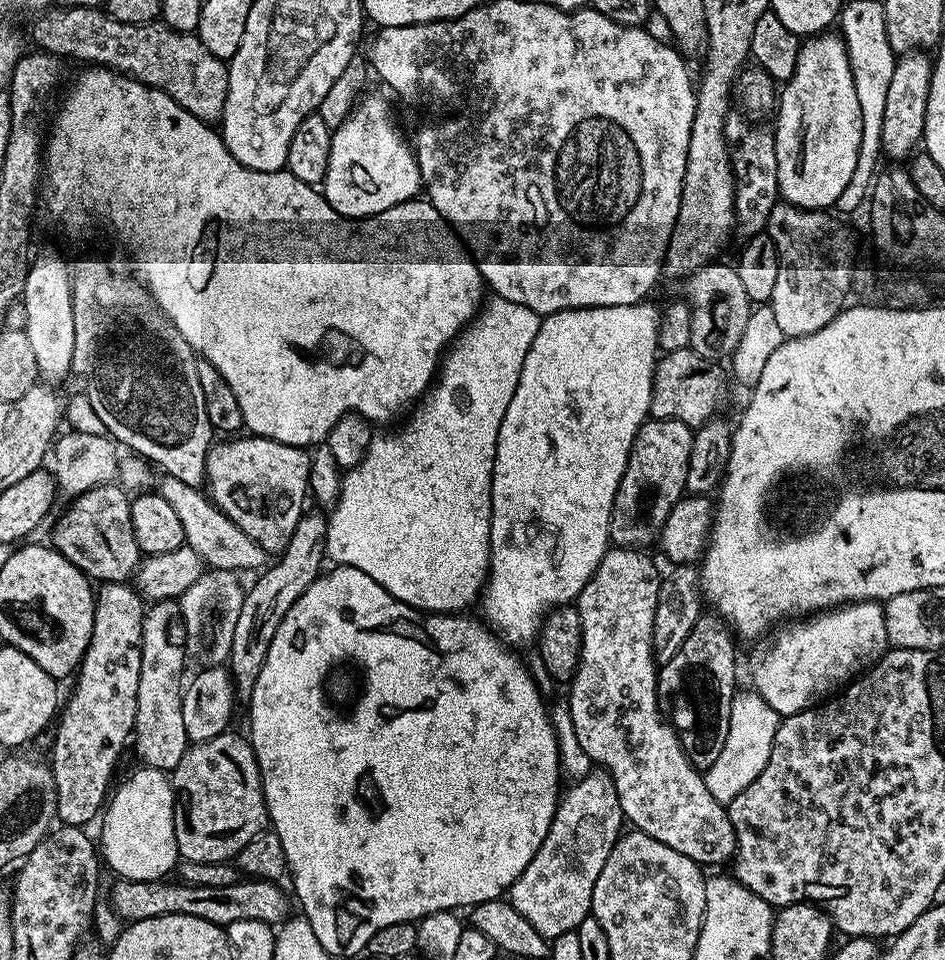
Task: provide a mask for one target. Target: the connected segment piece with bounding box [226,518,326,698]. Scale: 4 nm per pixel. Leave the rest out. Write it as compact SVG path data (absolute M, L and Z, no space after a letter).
M305 518L296 527L296 533L289 540L286 551L279 557L280 564L273 563L265 567L255 577L256 581L245 591L244 601L232 628L232 645L228 648L226 664L230 669L235 691L244 698L251 697L254 682L258 682L258 674L262 674L262 666L266 662L266 654L270 650L270 642L290 606L298 602L298 598L315 582L322 556L322 545L326 524L323 519Z

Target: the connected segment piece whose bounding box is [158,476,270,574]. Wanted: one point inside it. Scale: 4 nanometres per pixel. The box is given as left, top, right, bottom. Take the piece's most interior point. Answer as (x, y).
(207, 529)

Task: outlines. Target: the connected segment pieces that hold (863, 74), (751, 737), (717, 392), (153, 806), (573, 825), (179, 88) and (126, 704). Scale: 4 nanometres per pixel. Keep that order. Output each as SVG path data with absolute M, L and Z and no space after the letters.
M848 4L840 9L838 32L848 52L850 70L853 72L854 87L862 112L862 138L858 148L857 166L851 175L849 185L836 200L837 212L852 212L860 203L865 203L870 185L877 175L876 163L882 160L880 139L882 138L882 114L886 111L886 90L890 90L890 78L894 78L894 66L898 59L887 41L886 23L883 22L883 6L875 4Z
M737 691L730 706L730 730L728 737L724 739L724 747L715 753L716 761L709 766L708 772L703 773L704 784L710 790L710 794L721 802L732 800L739 792L744 792L758 774L762 774L764 763L760 756L768 753L766 738L774 738L774 732L770 727L774 723L772 717L775 710L767 704L755 691Z
M691 347L663 353L657 359L654 386L648 397L653 420L680 420L687 428L700 428L721 411L720 399L724 396L724 372L715 360L707 360L692 351Z
M148 765L137 769L113 791L103 811L98 848L103 863L105 860L119 879L155 883L165 879L180 860L174 828L177 795L163 769Z
M594 768L585 773L565 795L561 795L550 830L542 846L526 866L526 870L515 880L508 891L508 901L547 940L579 929L580 924L591 913L591 898L595 882L602 872L605 860L620 839L624 830L624 812L618 802L617 788L607 769Z
M55 6L41 11L39 15L35 17L36 20L32 24L32 40L37 49L47 50L54 56L61 58L67 58L67 56L73 56L76 60L88 60L84 62L91 62L96 66L103 66L105 68L115 69L115 71L130 76L134 80L141 80L143 84L148 84L152 88L162 90L170 98L174 98L174 102L178 102L178 106L185 108L190 114L194 114L194 118L198 118L209 126L219 125L219 120L225 119L226 113L224 110L224 103L228 97L228 74L223 67L214 66L217 61L214 58L214 54L210 54L210 50L206 50L206 46L202 46L199 36L191 32L175 32L174 29L169 28L167 24L163 22L157 22L155 24L127 24L126 22L118 22L113 16L108 15L107 11L98 10L99 7L93 6L91 8L57 8Z
M111 582L99 585L92 637L74 676L76 689L59 713L55 725L56 745L50 756L50 767L56 775L56 811L65 825L84 826L87 820L97 819L110 792L108 783L112 780L116 759L124 743L127 740L129 743L136 722L145 611L145 601L135 587Z

